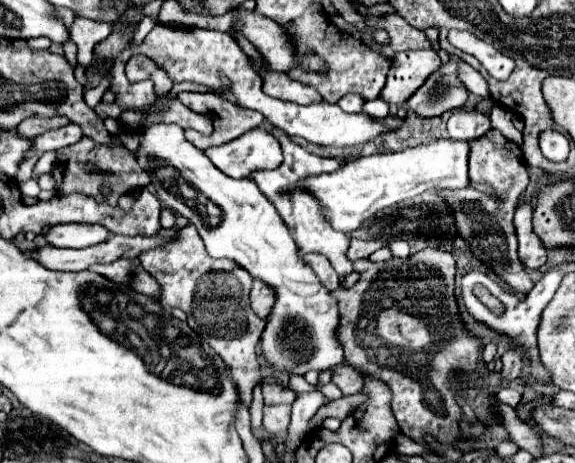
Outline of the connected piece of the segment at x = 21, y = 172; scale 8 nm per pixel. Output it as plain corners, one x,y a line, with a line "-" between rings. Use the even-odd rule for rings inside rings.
30,155
30,157
26,157
20,165
18,165
18,173
16,173
16,181
22,185
22,183
26,183
30,177
32,177
32,167
34,167
34,163
36,163
36,159
38,159
38,155

